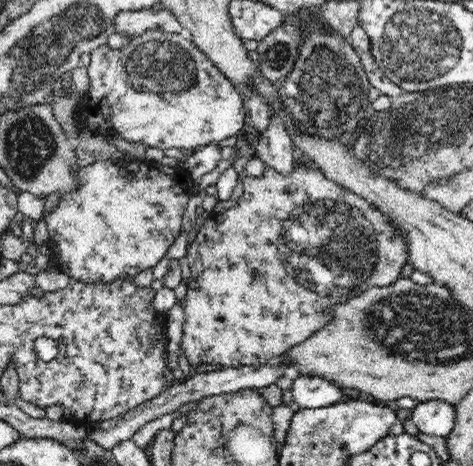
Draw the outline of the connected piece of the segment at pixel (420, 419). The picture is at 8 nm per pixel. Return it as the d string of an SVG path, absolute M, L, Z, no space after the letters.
M426 400L412 410L411 422L422 434L448 436L455 425L455 405L444 400Z

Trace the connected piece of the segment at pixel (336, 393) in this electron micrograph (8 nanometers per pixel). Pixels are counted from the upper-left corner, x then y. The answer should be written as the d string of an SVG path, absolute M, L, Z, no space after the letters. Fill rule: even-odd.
M300 375L294 379L291 389L299 408L322 408L344 401L342 387L318 375Z

